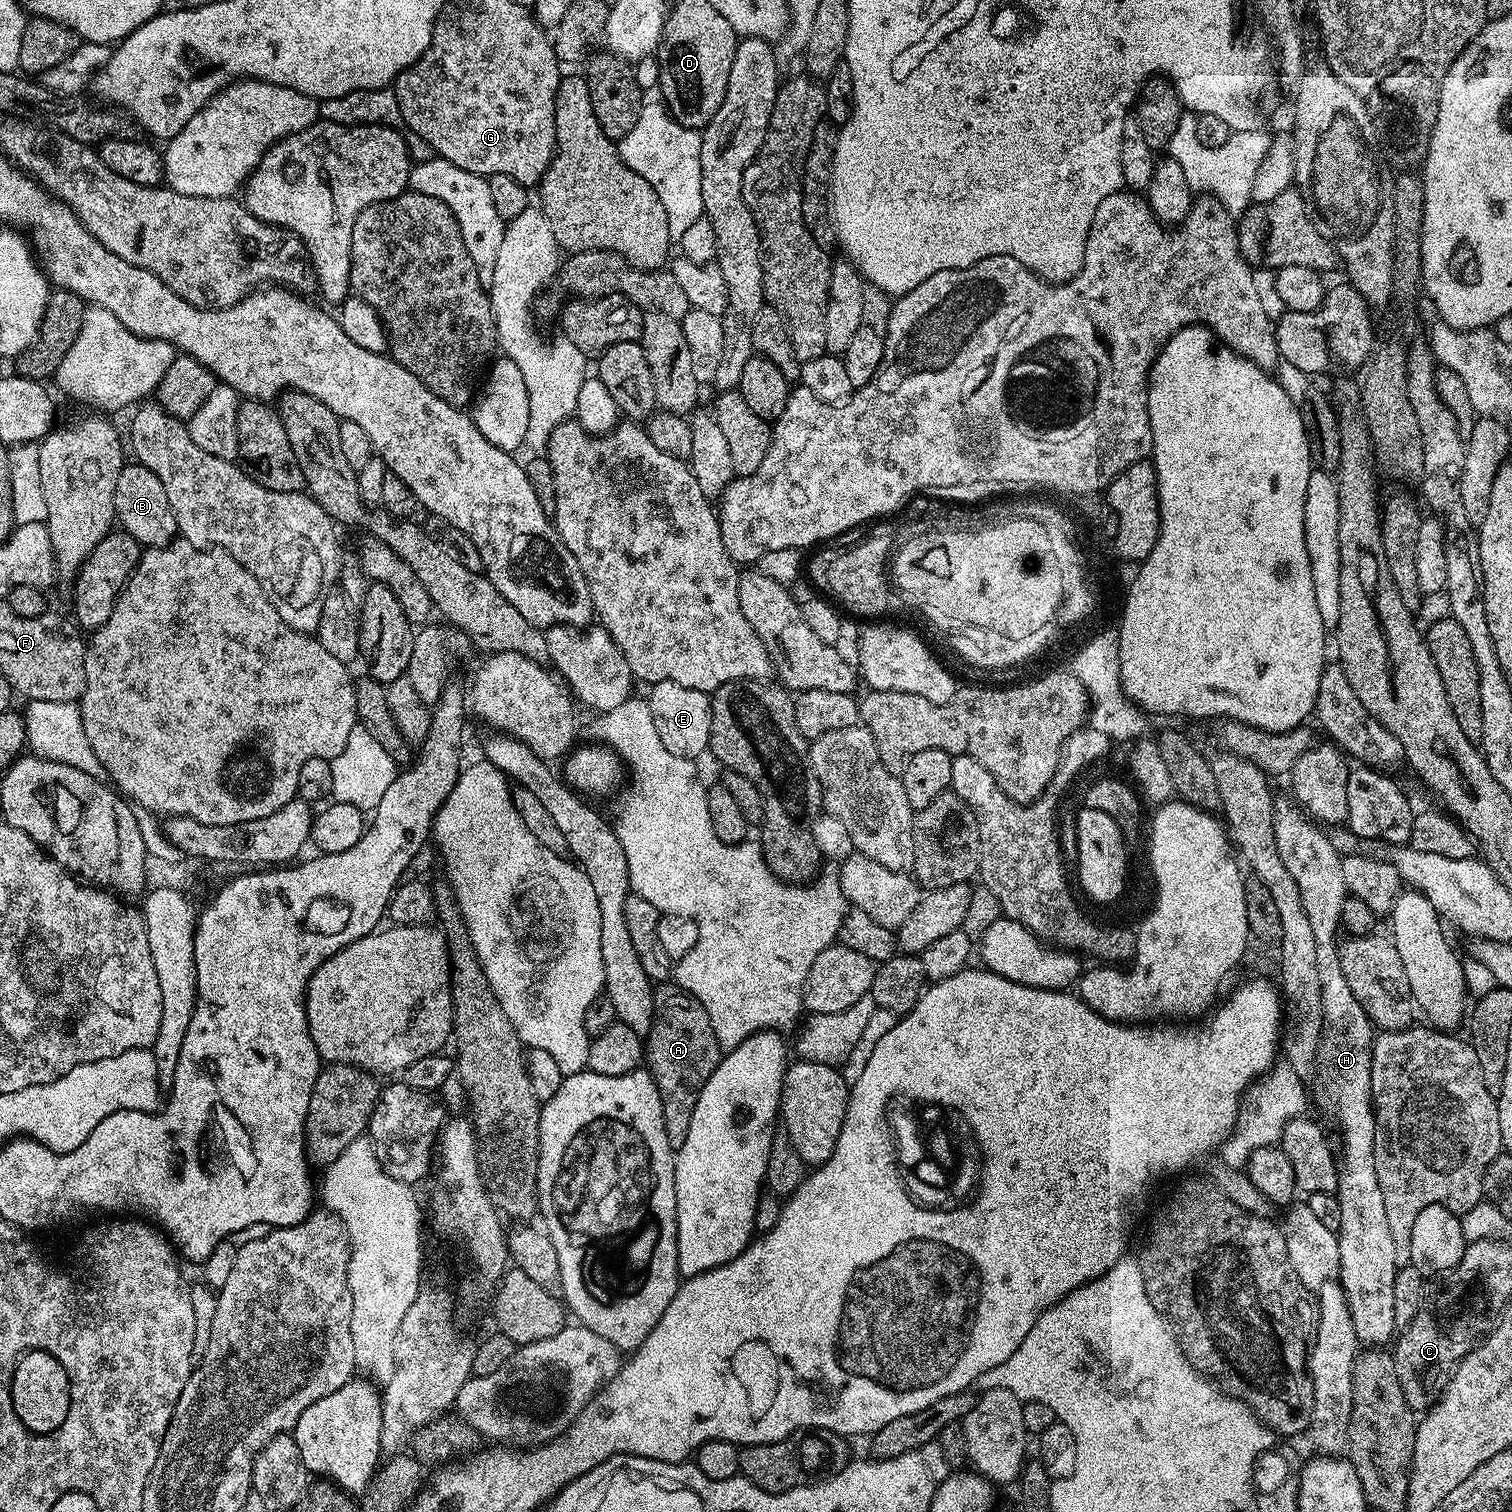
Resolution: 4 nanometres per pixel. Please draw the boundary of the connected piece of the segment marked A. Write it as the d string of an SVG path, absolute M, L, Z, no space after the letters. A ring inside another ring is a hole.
M664 982L653 994L653 1022L646 1037L646 1071L658 1086L662 1098L662 1122L666 1126L666 1138L673 1149L679 1150L690 1131L690 1118L694 1118L694 1106L698 1106L698 1094L702 1086L714 1074L720 1064L722 1049L710 1026L710 1014L675 982Z

